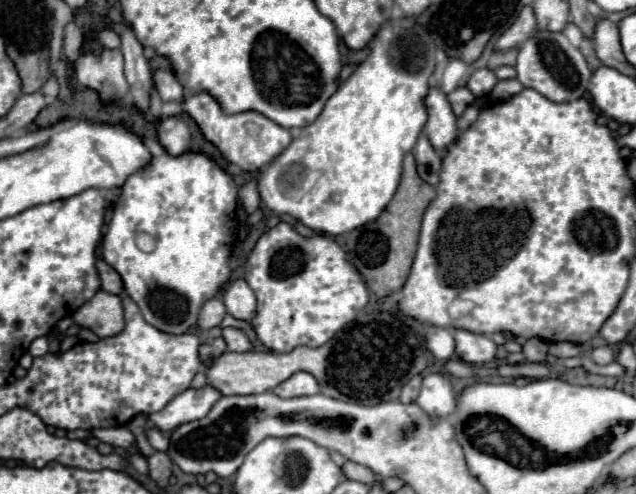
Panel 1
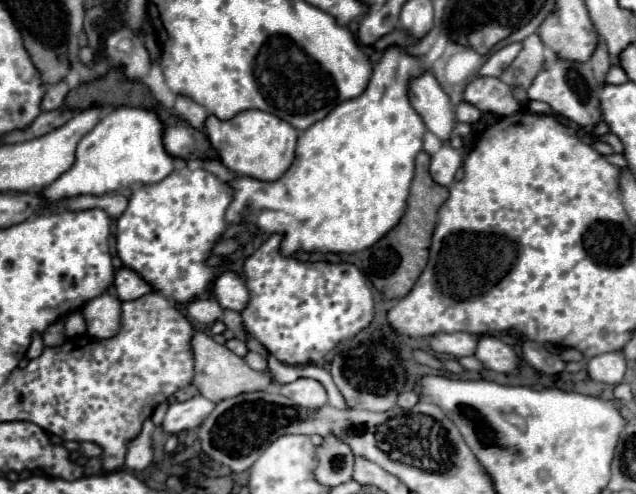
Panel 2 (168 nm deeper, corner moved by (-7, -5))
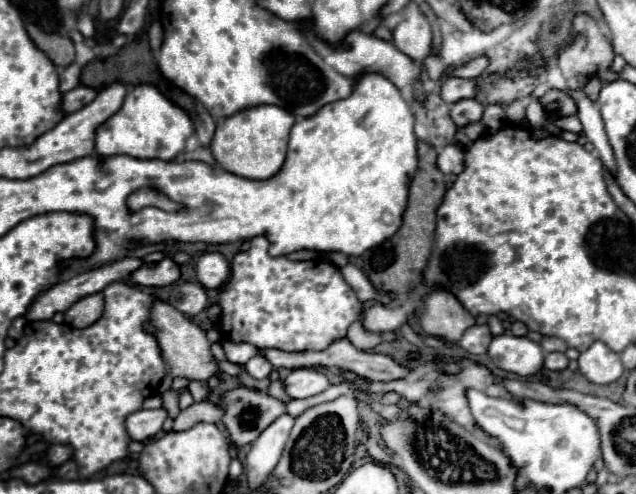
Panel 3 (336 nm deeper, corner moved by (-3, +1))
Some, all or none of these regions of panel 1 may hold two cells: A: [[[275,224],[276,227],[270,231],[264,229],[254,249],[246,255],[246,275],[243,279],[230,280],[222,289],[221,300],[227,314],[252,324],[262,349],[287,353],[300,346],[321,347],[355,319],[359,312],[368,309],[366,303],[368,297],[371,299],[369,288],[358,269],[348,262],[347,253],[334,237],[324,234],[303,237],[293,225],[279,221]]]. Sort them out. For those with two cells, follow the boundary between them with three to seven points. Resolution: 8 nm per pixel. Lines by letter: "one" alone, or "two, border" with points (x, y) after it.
A: two, border (243, 278), (251, 289), (256, 301), (255, 311), (249, 319), (250, 321)

